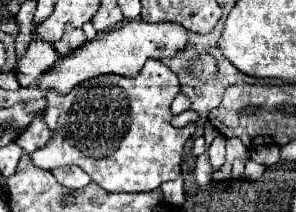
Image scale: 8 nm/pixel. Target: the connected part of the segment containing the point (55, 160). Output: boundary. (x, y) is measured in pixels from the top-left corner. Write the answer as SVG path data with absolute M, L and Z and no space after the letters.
M147 59L137 77L99 75L95 79L89 79L87 83L79 83L79 87L75 87L75 91L69 91L67 95L47 91L45 97L47 107L43 109L41 117L47 123L49 131L53 131L53 137L45 147L31 153L31 161L35 163L35 167L45 171L53 171L65 165L77 165L85 169L85 173L97 185L111 193L153 191L163 181L175 179L181 173L185 143L197 131L197 125L189 125L185 129L175 129L171 125L169 105L177 93L179 93L177 75L157 59Z

